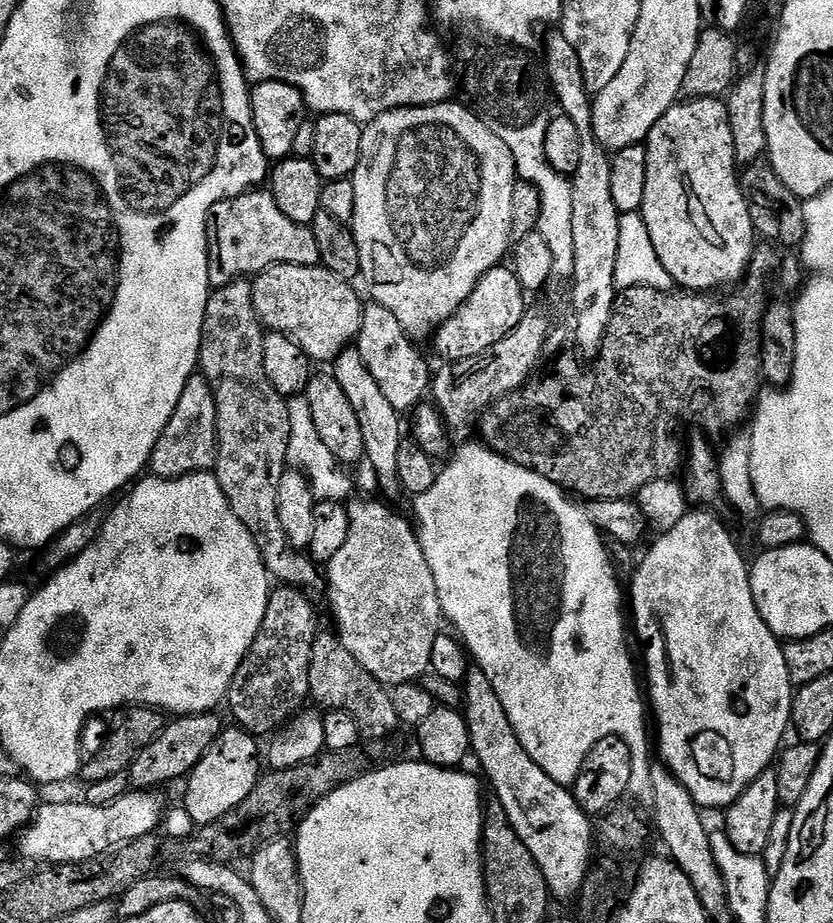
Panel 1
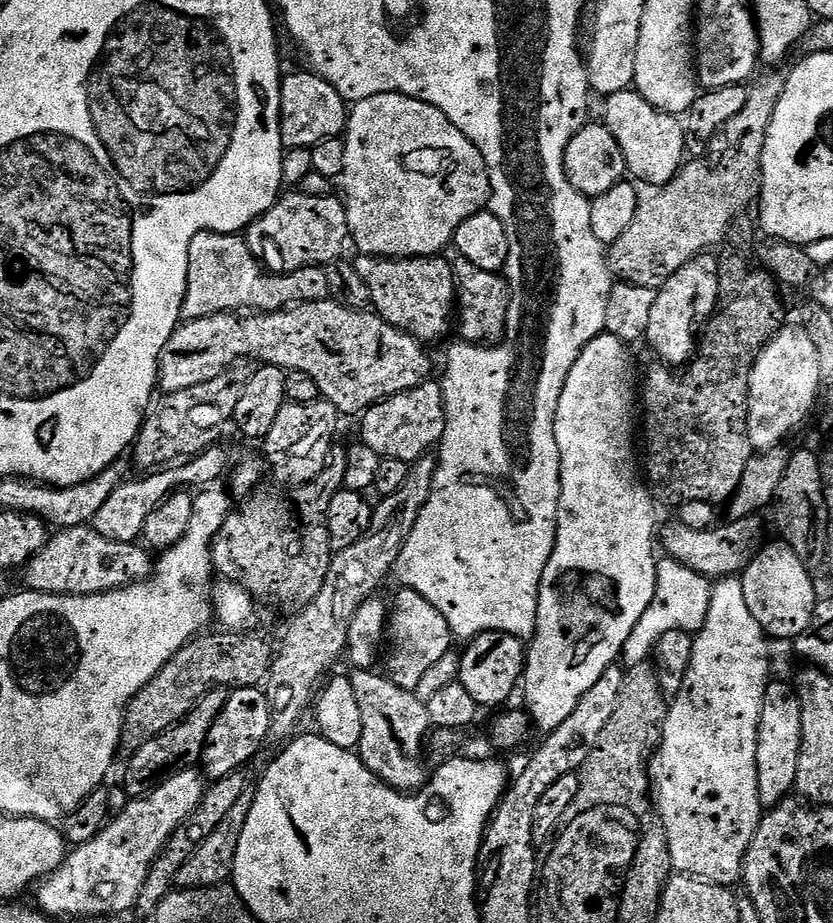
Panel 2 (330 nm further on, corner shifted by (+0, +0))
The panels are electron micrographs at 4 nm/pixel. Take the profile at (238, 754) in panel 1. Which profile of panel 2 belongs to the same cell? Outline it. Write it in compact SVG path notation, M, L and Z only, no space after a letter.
M263 687L229 691L226 706L218 714L214 726L210 726L204 752L200 755L203 775L209 781L215 782L248 766L244 764L250 763L255 758L256 751L266 744L271 721L272 704Z

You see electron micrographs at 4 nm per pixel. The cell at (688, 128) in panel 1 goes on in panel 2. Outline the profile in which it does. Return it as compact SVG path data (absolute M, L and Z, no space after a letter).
M636 90L609 96L606 104L608 104L606 123L614 138L622 146L624 161L628 163L628 172L636 175L637 181L645 180L646 183L652 184L651 186L669 184L686 160L686 155L684 156L686 132L681 121L675 115L657 109Z

